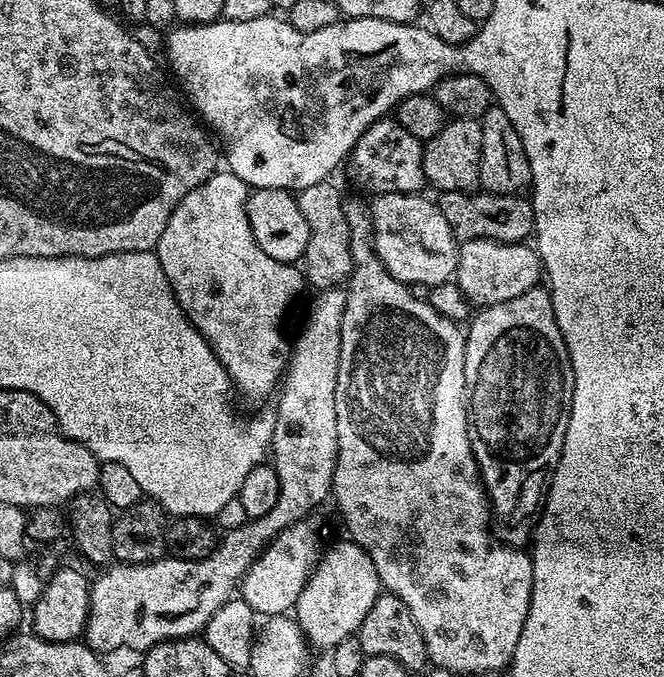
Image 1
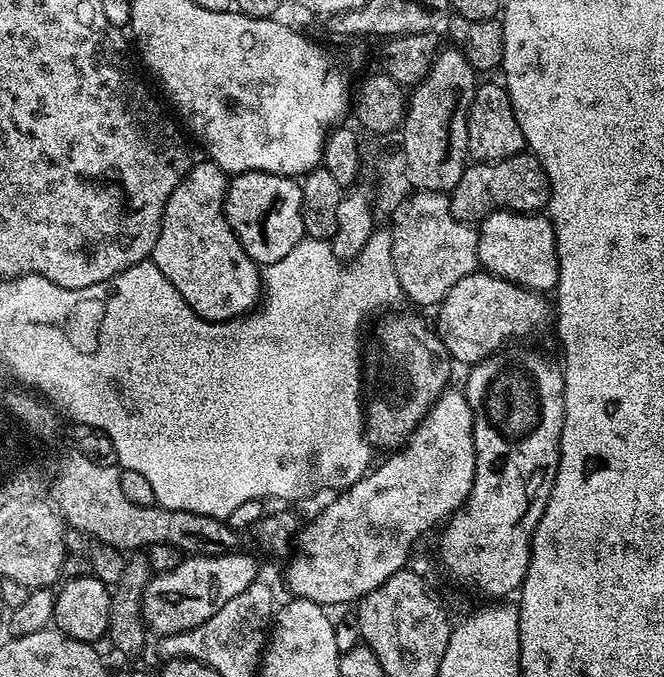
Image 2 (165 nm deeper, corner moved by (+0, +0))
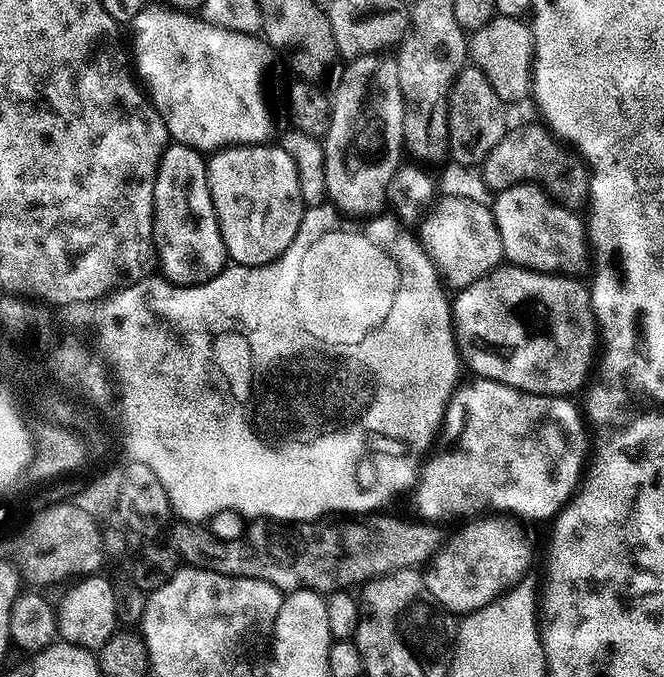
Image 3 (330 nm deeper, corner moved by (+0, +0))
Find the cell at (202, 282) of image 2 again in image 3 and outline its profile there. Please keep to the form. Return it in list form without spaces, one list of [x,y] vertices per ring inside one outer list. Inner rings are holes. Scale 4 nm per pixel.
[[[172,142],[162,154],[154,182],[152,238],[159,271],[177,286],[209,280],[229,263],[208,185],[208,165],[195,148]]]

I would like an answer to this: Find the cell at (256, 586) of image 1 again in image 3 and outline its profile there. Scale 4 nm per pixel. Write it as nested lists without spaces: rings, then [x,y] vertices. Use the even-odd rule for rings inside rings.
[[[472,378],[469,381],[469,384],[461,383],[454,393],[455,403],[460,403],[464,411],[464,429],[456,440],[456,448],[433,451],[419,469],[414,485],[415,515],[424,522],[445,522],[476,518],[495,510],[500,514],[513,514],[526,522],[551,521],[580,487],[590,456],[590,434],[581,409],[577,405],[575,408],[567,396],[539,396],[493,380]]]

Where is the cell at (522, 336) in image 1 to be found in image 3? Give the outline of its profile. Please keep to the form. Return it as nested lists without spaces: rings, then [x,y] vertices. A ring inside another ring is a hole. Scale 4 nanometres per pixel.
[[[484,514],[479,518],[469,519],[460,526],[461,528],[449,540],[447,537],[441,543],[439,550],[422,572],[430,594],[447,612],[453,614],[477,612],[479,608],[494,602],[508,589],[515,588],[521,583],[532,564],[532,544],[524,533],[525,525],[519,519],[508,514]]]

